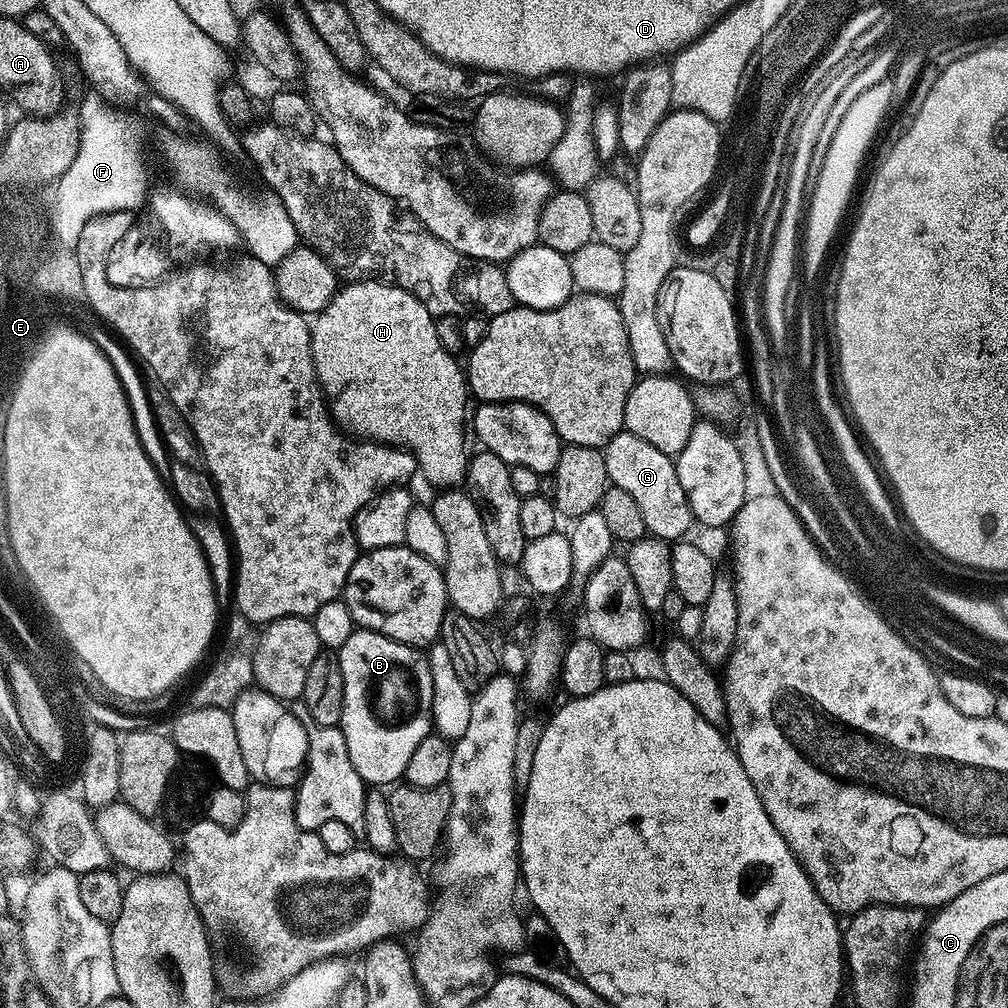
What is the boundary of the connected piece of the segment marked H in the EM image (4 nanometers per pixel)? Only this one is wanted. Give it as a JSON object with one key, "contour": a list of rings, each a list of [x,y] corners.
{"contour":[[[369,278],[345,283],[337,291],[336,297],[323,310],[315,313],[314,319],[310,324],[310,331],[312,334],[312,357],[316,367],[316,376],[320,380],[321,388],[324,389],[324,395],[327,403],[330,405],[332,418],[341,429],[347,430],[360,438],[387,442],[393,446],[403,446],[415,452],[419,475],[421,477],[424,475],[432,484],[460,486],[465,483],[468,475],[468,461],[470,459],[470,452],[464,449],[464,428],[466,432],[466,413],[469,411],[468,400],[470,401],[466,372],[462,367],[461,361],[459,364],[456,361],[457,357],[445,350],[442,342],[438,342],[438,330],[436,329],[436,321],[432,312],[426,310],[426,306],[413,292],[409,292],[408,289],[402,288],[398,284],[385,282],[380,278]]]}

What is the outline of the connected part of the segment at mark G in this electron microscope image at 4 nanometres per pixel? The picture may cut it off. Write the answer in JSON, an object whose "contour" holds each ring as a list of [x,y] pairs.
{"contour":[[[621,430],[614,438],[610,438],[602,451],[609,485],[618,490],[626,490],[626,494],[634,498],[648,532],[655,539],[665,542],[683,541],[694,521],[690,502],[682,490],[682,482],[678,482],[675,459],[662,454],[662,450],[650,446],[650,442],[627,430]]]}

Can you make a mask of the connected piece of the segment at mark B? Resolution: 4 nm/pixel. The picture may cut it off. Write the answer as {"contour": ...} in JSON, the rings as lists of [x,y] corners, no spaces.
{"contour":[[[357,630],[338,650],[344,683],[339,727],[350,750],[350,762],[365,785],[392,786],[403,777],[418,742],[432,731],[432,695],[427,655],[377,632]]]}

